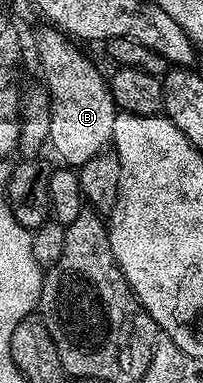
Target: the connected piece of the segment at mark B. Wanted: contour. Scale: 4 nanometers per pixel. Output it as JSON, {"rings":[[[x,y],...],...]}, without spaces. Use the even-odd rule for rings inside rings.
{"rings":[[[54,27],[47,29],[39,36],[37,49],[38,67],[43,67],[43,80],[47,95],[51,97],[51,121],[49,122],[49,144],[55,147],[62,163],[67,166],[78,166],[89,162],[89,158],[99,155],[112,143],[111,131],[117,115],[115,99],[111,97],[111,89],[105,76],[99,73],[99,68],[83,52],[74,48],[76,45],[64,33]]]}

